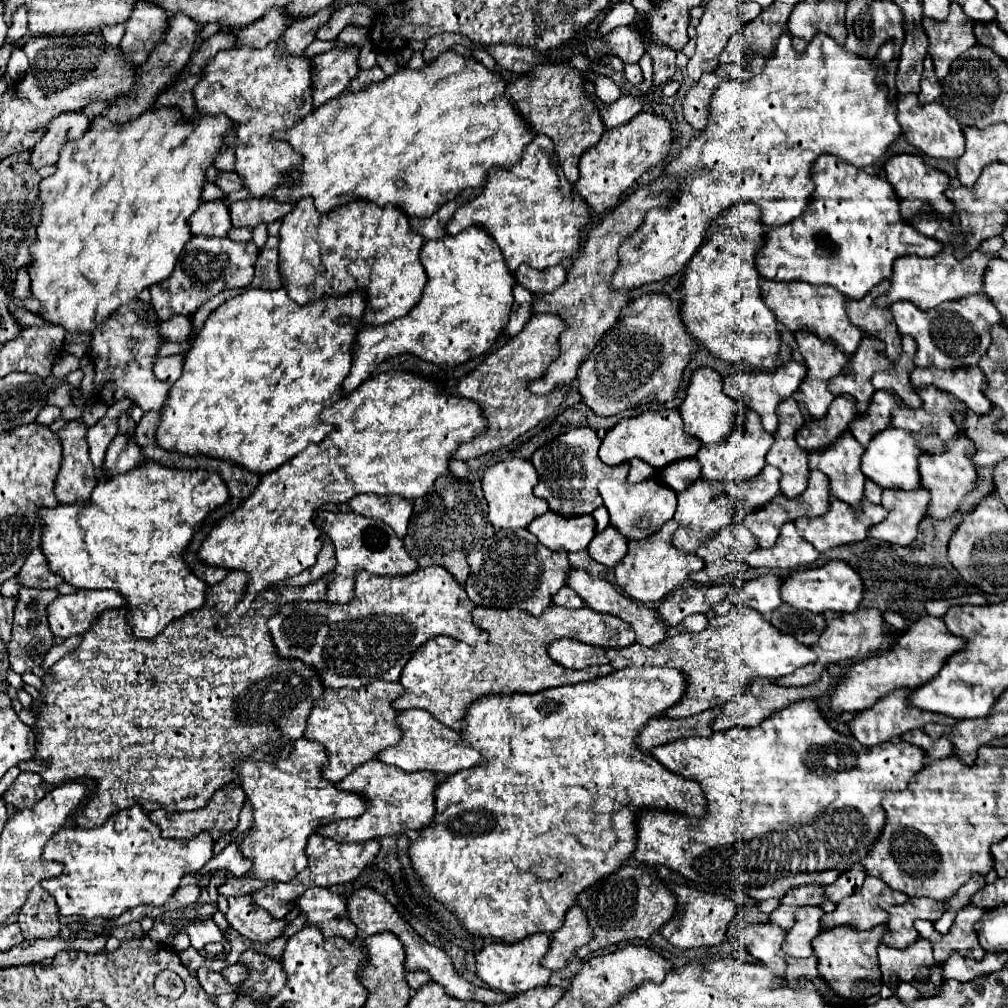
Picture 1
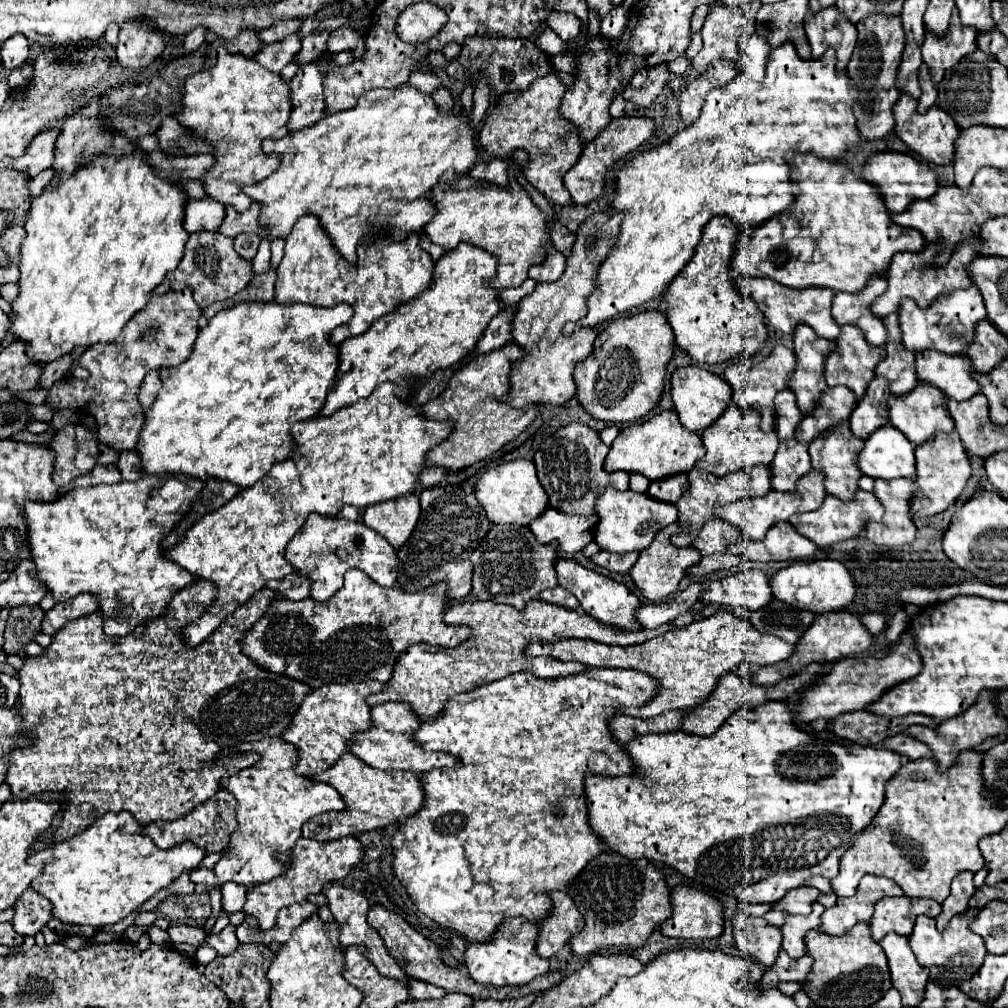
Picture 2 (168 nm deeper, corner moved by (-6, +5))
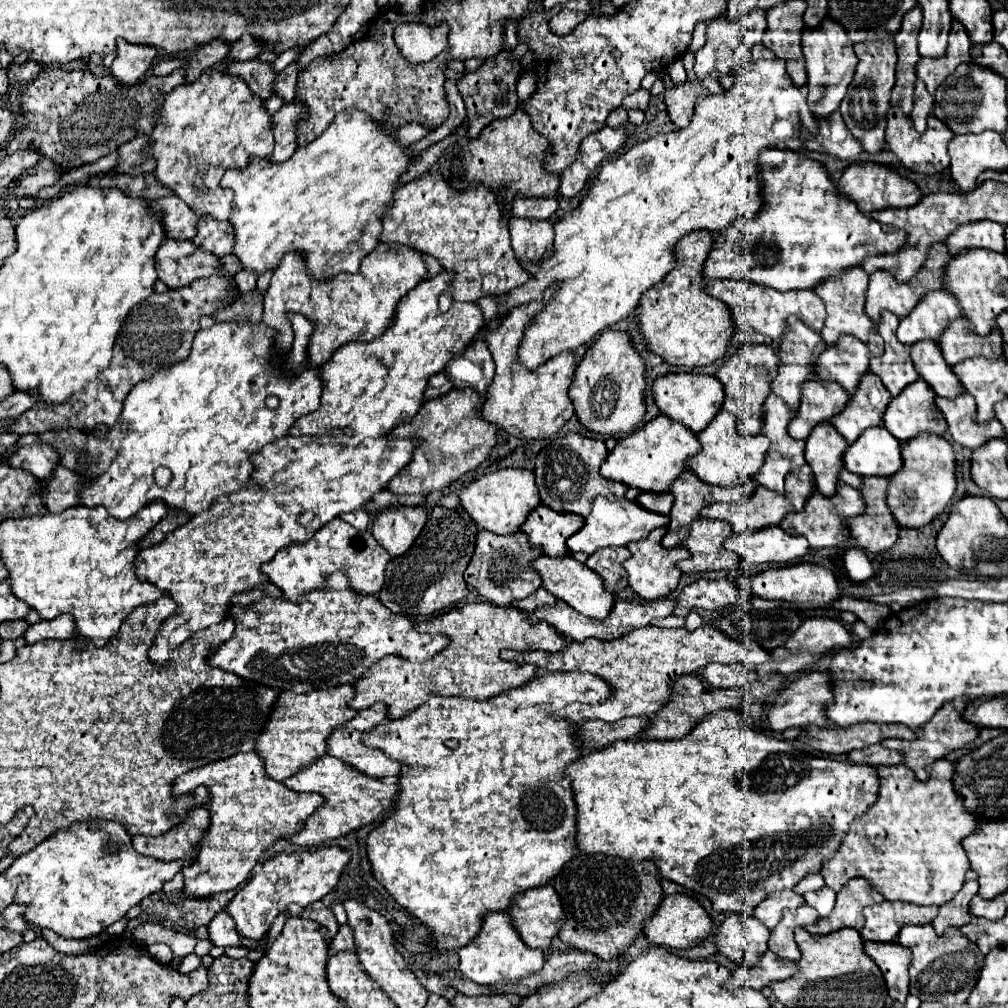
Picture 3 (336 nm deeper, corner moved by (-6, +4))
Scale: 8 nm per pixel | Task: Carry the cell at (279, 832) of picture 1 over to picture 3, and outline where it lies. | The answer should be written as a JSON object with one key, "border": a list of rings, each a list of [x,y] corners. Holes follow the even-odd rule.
{"border":[[[256,752],[234,754],[202,768],[194,768],[174,780],[172,792],[180,798],[192,794],[198,786],[206,786],[210,794],[210,800],[206,802],[210,824],[200,840],[192,866],[182,868],[184,898],[206,898],[242,886],[250,878],[260,854],[276,840],[288,834],[298,834],[304,828],[306,818],[318,804],[322,804],[322,796],[318,794],[298,794],[288,790],[282,782],[270,780],[264,774],[264,762]]]}

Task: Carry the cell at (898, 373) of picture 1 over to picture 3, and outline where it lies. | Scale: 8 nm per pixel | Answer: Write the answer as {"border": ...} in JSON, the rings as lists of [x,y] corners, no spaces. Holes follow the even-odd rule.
{"border":[[[882,312],[878,332],[884,338],[884,354],[870,358],[870,372],[880,376],[884,386],[892,396],[898,396],[904,386],[918,380],[918,372],[910,360],[906,344],[900,344],[896,338],[898,318],[892,312]]]}

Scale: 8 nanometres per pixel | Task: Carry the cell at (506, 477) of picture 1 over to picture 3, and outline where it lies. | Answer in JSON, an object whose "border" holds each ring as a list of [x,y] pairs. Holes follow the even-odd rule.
{"border":[[[502,468],[484,474],[460,492],[460,504],[472,516],[472,520],[484,530],[490,530],[494,534],[518,532],[526,516],[540,504],[538,488],[534,484],[534,472],[520,468]]]}

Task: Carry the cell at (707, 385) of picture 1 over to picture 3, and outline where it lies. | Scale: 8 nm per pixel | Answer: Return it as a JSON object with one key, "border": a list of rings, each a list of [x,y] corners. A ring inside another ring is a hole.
{"border":[[[672,372],[672,374],[664,374],[664,376],[656,378],[656,382],[652,386],[652,396],[662,414],[682,422],[686,428],[690,428],[694,434],[698,434],[720,412],[722,402],[724,402],[724,388],[714,376],[708,376],[708,374]]]}

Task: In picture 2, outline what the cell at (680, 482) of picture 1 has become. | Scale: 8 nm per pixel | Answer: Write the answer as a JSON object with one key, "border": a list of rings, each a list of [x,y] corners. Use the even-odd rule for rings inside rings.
{"border":[[[672,475],[672,479],[658,479],[658,483],[650,483],[648,495],[652,495],[654,499],[666,501],[666,503],[676,503],[684,491],[688,491],[690,483],[688,483],[688,475]]]}

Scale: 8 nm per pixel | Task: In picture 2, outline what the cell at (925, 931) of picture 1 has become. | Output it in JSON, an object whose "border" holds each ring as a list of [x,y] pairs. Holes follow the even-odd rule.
{"border":[[[968,907],[962,915],[956,915],[948,923],[944,933],[937,931],[932,917],[918,915],[912,937],[910,937],[910,947],[914,949],[914,955],[918,957],[918,961],[930,969],[930,981],[938,981],[938,983],[946,983],[946,985],[958,985],[962,981],[968,981],[974,975],[974,971],[978,971],[982,967],[986,947],[970,931],[970,923],[976,919],[976,915],[978,915],[978,909]],[[938,937],[940,937],[940,941],[938,941]],[[956,945],[958,945],[958,949],[956,949]]]}

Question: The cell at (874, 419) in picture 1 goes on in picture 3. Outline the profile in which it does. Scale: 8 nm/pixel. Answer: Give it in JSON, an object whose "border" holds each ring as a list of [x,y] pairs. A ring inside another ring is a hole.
{"border":[[[866,372],[866,376],[862,376],[862,384],[858,384],[854,396],[850,396],[846,408],[834,416],[830,424],[846,438],[848,444],[852,444],[866,428],[882,424],[882,416],[890,400],[892,396],[882,380],[876,374]]]}

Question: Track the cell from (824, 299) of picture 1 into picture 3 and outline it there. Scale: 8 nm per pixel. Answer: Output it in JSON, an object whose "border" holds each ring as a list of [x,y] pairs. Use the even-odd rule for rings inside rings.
{"border":[[[708,280],[706,286],[704,286],[704,292],[714,296],[716,300],[722,300],[728,306],[728,310],[732,314],[732,320],[734,320],[738,330],[746,332],[748,328],[752,328],[754,332],[770,336],[772,340],[780,340],[780,336],[786,328],[786,318],[790,314],[804,320],[804,324],[808,324],[816,332],[822,330],[824,318],[826,318],[824,304],[822,304],[822,300],[818,300],[814,290],[778,292],[774,288],[752,284],[752,282],[746,282],[746,280]]]}

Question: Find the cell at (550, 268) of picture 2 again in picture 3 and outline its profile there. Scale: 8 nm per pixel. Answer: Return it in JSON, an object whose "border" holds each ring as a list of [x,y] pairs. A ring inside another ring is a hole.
{"border":[[[510,218],[508,220],[512,248],[518,260],[522,262],[538,262],[552,254],[554,226],[548,220],[532,220],[532,218]]]}

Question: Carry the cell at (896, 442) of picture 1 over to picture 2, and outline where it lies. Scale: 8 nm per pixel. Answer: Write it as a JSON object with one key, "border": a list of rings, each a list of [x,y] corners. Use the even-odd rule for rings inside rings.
{"border":[[[882,429],[866,439],[864,449],[858,455],[860,471],[872,479],[916,479],[916,459],[910,443],[906,449],[894,449],[894,445],[888,449],[888,441],[892,439],[888,437],[888,431],[882,437]],[[882,439],[886,445],[882,445]]]}

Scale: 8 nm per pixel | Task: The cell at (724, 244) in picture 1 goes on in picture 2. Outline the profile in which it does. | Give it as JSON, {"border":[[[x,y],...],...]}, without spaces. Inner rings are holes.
{"border":[[[730,217],[710,219],[702,231],[702,239],[694,251],[694,257],[688,261],[688,265],[678,273],[678,277],[668,285],[664,293],[664,299],[668,303],[666,317],[672,325],[676,345],[682,347],[698,363],[724,363],[734,357],[744,357],[744,353],[756,355],[768,339],[768,327],[762,311],[754,301],[742,299],[742,295],[738,295],[738,287],[734,287],[736,273],[734,267],[730,267],[730,263],[734,259],[734,245],[738,245],[742,231],[744,227],[738,227],[738,223],[734,223]]]}

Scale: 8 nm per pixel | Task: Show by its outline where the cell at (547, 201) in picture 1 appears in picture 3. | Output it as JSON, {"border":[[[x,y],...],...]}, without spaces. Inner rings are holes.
{"border":[[[426,172],[420,178],[404,184],[394,192],[394,204],[386,210],[386,216],[382,216],[382,234],[380,242],[384,244],[402,244],[410,246],[422,254],[434,256],[446,272],[452,272],[452,284],[448,292],[442,292],[440,296],[440,312],[446,312],[454,300],[458,302],[476,302],[482,296],[488,296],[482,288],[482,280],[488,274],[498,276],[498,286],[496,294],[506,294],[516,286],[524,284],[524,268],[518,264],[512,246],[510,246],[510,236],[508,236],[508,222],[502,220],[502,212],[498,208],[498,199],[493,192],[484,188],[482,184],[467,188],[464,192],[454,192],[448,182],[442,178],[438,172]]]}

